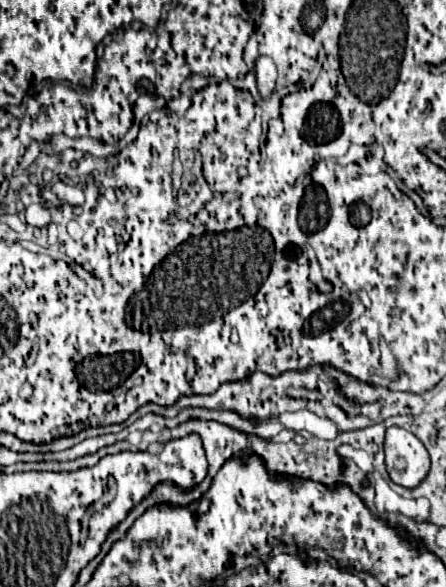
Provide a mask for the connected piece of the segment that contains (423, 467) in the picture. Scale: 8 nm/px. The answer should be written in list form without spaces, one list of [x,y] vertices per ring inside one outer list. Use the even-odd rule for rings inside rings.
[[[389,428],[385,438],[385,462],[391,474],[391,480],[415,488],[429,470],[429,454],[425,446],[403,428]]]

